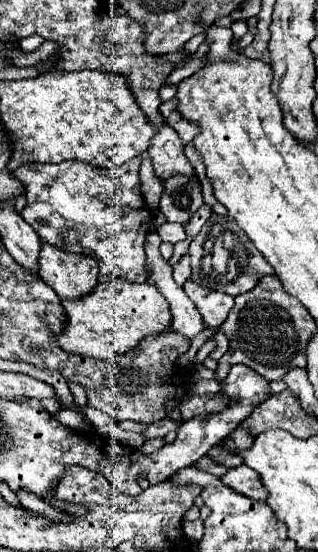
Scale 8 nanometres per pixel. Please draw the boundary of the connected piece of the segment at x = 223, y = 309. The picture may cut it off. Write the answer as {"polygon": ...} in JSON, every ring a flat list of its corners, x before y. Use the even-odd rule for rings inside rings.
{"polygon":[[190,279,184,285,186,295,194,301,194,305,198,307,198,313,202,315,204,325,208,327,220,327,224,323,224,319,228,317,234,297,220,293,220,291,210,291,206,287,200,287,198,283,192,283]]}

